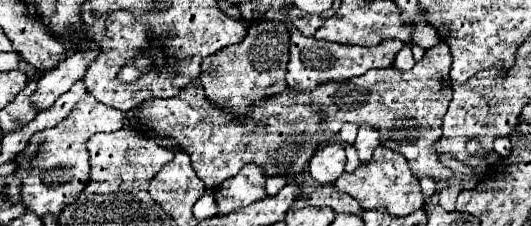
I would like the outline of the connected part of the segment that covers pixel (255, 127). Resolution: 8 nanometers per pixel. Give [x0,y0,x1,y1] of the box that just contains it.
[138,43,452,189]

